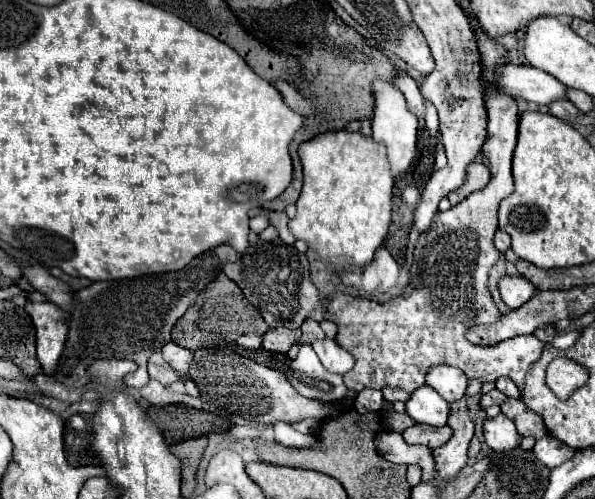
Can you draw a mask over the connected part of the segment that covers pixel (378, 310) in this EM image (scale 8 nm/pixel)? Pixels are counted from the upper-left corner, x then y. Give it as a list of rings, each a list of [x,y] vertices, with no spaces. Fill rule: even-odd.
[[[474,21],[472,29],[478,37],[478,49],[482,55],[482,75],[486,77],[486,107],[488,107],[488,135],[486,143],[482,145],[482,155],[486,167],[490,167],[490,183],[482,191],[474,191],[468,195],[462,203],[452,205],[448,211],[438,211],[432,219],[432,225],[420,233],[414,249],[414,263],[410,271],[410,283],[408,291],[404,291],[400,297],[394,297],[386,303],[376,303],[370,299],[362,297],[352,297],[348,293],[330,293],[326,313],[324,317],[328,321],[334,321],[338,325],[338,335],[336,341],[350,351],[356,357],[356,365],[352,371],[344,375],[344,383],[348,389],[362,391],[362,389],[382,389],[382,387],[400,387],[408,393],[424,385],[424,375],[428,367],[434,367],[438,363],[446,363],[452,367],[458,367],[466,373],[468,379],[478,379],[480,383],[486,381],[496,381],[498,377],[506,375],[510,377],[520,389],[524,389],[524,377],[532,363],[540,357],[544,343],[534,337],[534,335],[524,335],[524,337],[514,337],[512,341],[500,343],[500,347],[482,347],[482,345],[472,345],[466,341],[464,333],[466,327],[474,327],[480,323],[494,323],[500,319],[500,311],[496,303],[492,301],[492,295],[488,291],[488,271],[490,267],[498,261],[498,249],[494,247],[494,233],[498,229],[498,203],[508,197],[514,191],[512,183],[512,171],[510,171],[510,161],[512,153],[516,147],[516,137],[518,137],[518,107],[516,101],[508,95],[500,95],[494,85],[492,85],[492,73],[494,67],[500,61],[506,61],[506,49],[498,45],[494,39],[490,39]]]

